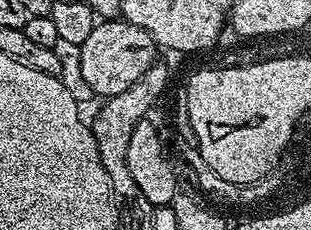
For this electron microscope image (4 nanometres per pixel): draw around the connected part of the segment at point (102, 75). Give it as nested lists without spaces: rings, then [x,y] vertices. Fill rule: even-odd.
[[[103,20],[89,32],[85,44],[79,46],[81,74],[89,84],[92,92],[100,99],[117,96],[117,92],[125,92],[156,61],[157,47],[153,36],[145,32],[145,28],[137,28],[137,24],[126,20]]]

